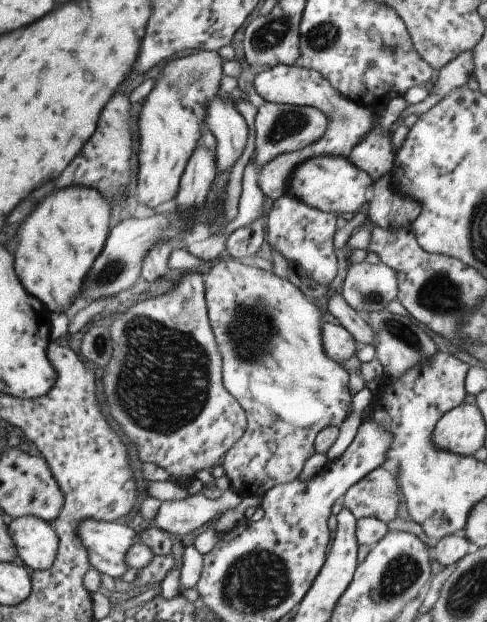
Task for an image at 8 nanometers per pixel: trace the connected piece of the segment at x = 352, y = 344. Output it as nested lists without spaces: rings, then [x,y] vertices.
[[[323,322],[321,338],[323,338],[323,350],[325,350],[325,354],[331,360],[336,360],[339,364],[343,364],[351,356],[355,356],[355,352],[357,353],[361,347],[355,342],[353,334],[339,324]]]

